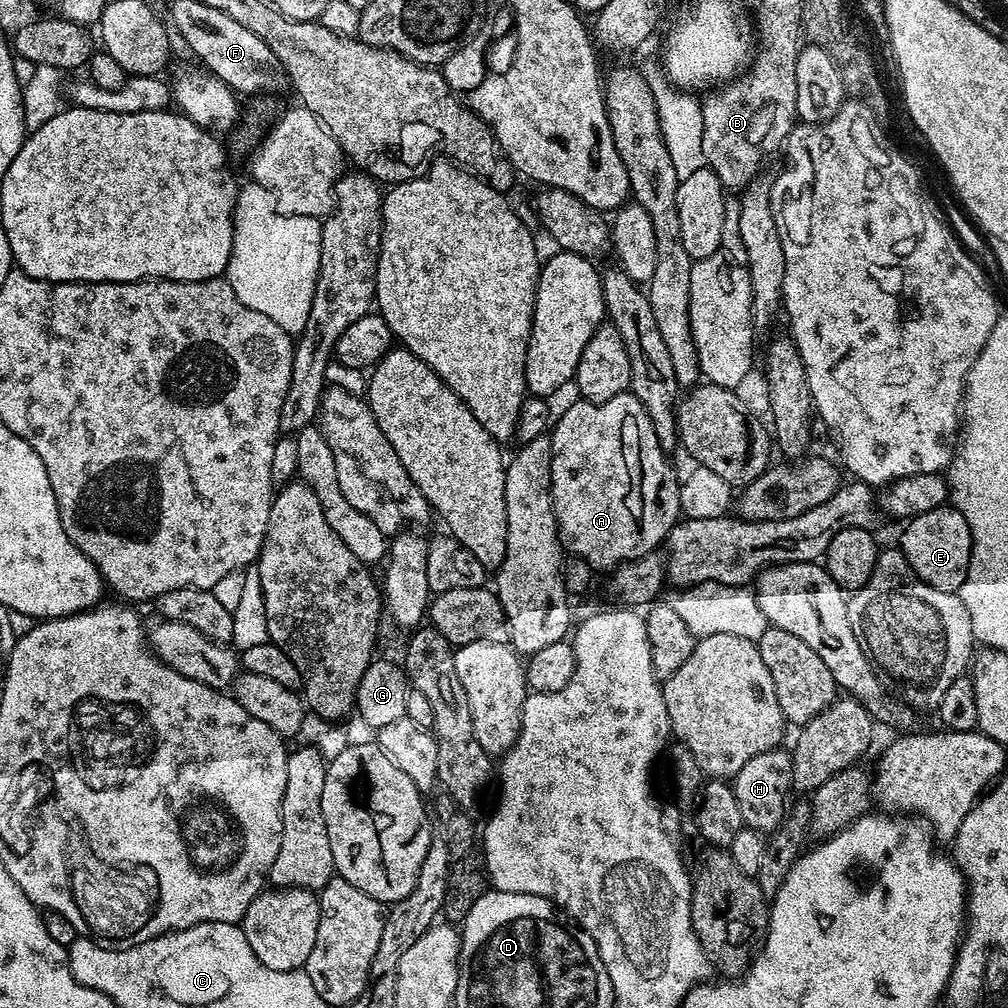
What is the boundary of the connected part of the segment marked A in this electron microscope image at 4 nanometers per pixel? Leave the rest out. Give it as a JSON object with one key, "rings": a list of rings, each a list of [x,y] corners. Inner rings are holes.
{"rings":[[[631,391],[610,398],[610,402],[595,404],[580,399],[570,410],[559,413],[550,432],[552,442],[552,505],[556,515],[556,528],[560,531],[563,547],[571,555],[581,556],[593,569],[615,569],[627,560],[636,560],[648,552],[657,551],[667,541],[668,531],[681,519],[680,486],[676,472],[668,461],[669,453],[654,435],[640,444],[640,432],[651,433],[652,420],[644,403]],[[640,456],[648,459],[648,476],[644,476],[644,464]]]}

